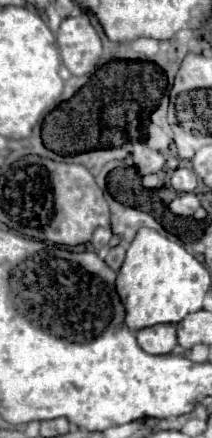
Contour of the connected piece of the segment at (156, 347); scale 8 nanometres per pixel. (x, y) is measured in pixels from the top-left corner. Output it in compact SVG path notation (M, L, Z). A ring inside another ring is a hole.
M158 324L136 332L140 348L148 354L170 354L176 348L176 328L172 324Z

